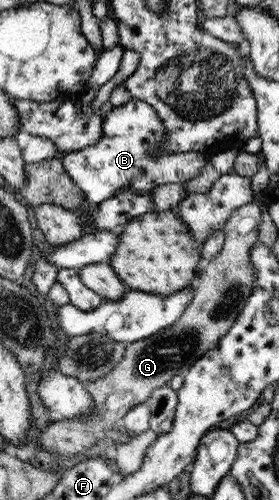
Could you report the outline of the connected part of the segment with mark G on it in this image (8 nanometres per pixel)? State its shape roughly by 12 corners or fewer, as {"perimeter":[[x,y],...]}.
{"perimeter":[[261,201],[230,214],[173,326],[128,344],[85,385],[95,411],[48,420],[51,453],[82,456],[151,391],[218,344],[257,287]]}

